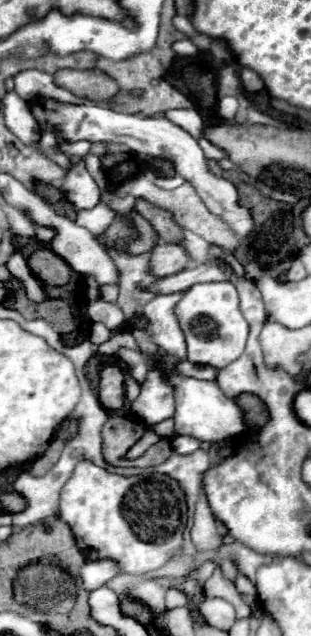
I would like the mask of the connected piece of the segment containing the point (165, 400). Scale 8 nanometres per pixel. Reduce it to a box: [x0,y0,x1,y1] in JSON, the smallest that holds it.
[128,359,216,459]

